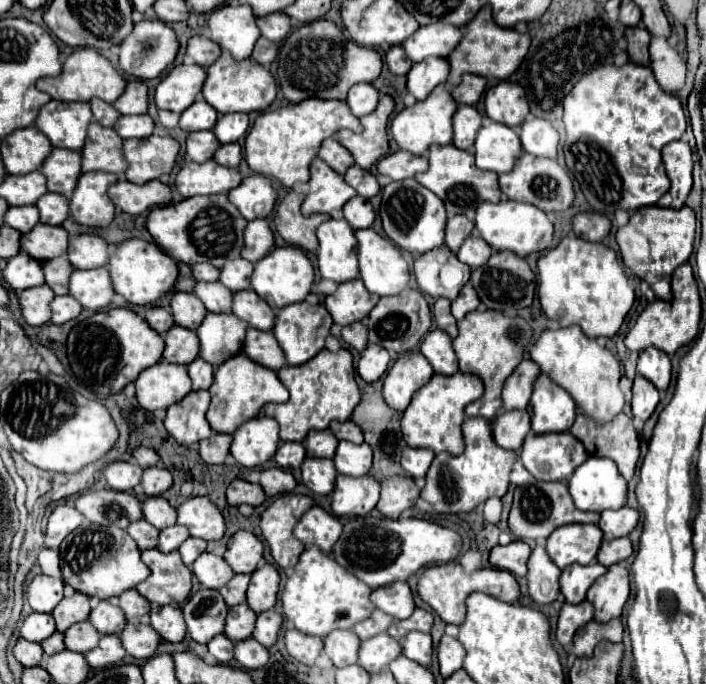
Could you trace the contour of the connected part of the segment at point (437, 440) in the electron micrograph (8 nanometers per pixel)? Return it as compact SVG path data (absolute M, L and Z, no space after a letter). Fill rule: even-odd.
M457 372L453 376L435 374L417 394L413 396L409 408L401 418L401 432L411 448L431 448L435 454L447 450L451 454L461 454L465 442L461 434L461 424L465 420L465 406L483 394L483 382L475 374Z

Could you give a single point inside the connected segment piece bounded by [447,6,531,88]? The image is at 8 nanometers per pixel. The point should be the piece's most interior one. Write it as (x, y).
(488, 50)

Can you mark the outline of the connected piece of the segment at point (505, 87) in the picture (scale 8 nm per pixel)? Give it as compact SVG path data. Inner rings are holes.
M499 82L485 94L487 116L505 126L521 126L529 114L529 102L525 90L515 82Z

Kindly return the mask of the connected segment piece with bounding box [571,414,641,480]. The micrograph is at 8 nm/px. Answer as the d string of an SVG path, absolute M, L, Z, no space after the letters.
M577 414L577 420L571 426L571 434L577 434L577 438L581 438L583 446L591 456L605 456L615 460L619 472L627 480L633 478L641 448L639 434L633 428L629 416L619 414L613 422L601 426L597 422L591 422L591 418Z

